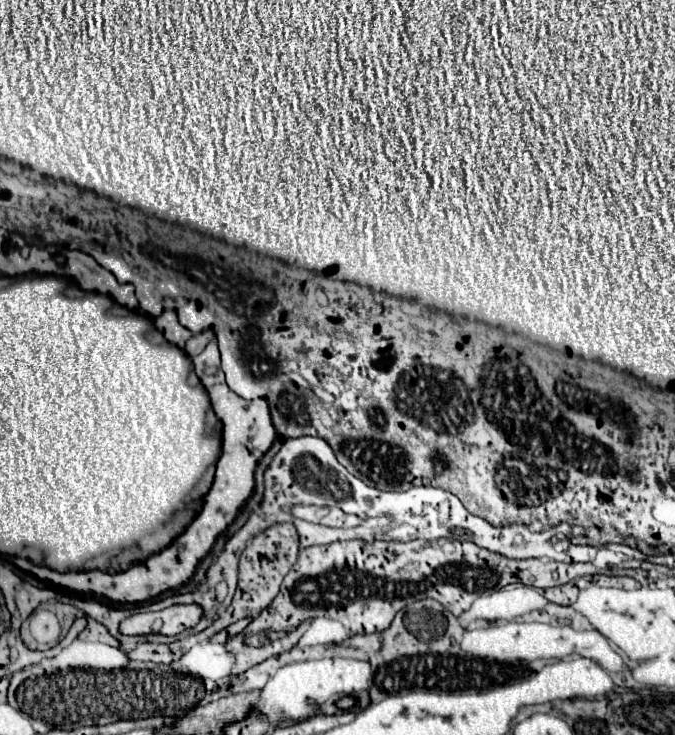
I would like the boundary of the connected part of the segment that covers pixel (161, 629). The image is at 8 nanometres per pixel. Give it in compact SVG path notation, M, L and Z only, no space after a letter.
M195 603L191 605L173 605L155 613L137 613L127 617L119 631L123 635L147 635L147 633L161 633L161 635L177 635L185 629L197 625L203 617L201 607Z

